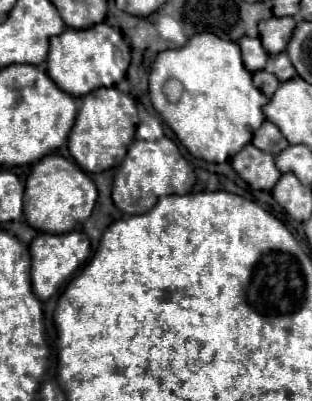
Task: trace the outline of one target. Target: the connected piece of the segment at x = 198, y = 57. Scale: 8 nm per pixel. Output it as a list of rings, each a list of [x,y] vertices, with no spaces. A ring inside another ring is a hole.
[[[209,32],[195,34],[183,48],[165,50],[157,56],[149,74],[149,96],[153,108],[175,132],[179,142],[195,158],[207,162],[225,162],[249,144],[253,132],[265,120],[263,106],[269,102],[269,98],[253,86],[251,72],[243,66],[239,46]],[[171,78],[183,84],[179,102],[169,102],[163,92],[165,82]]]

